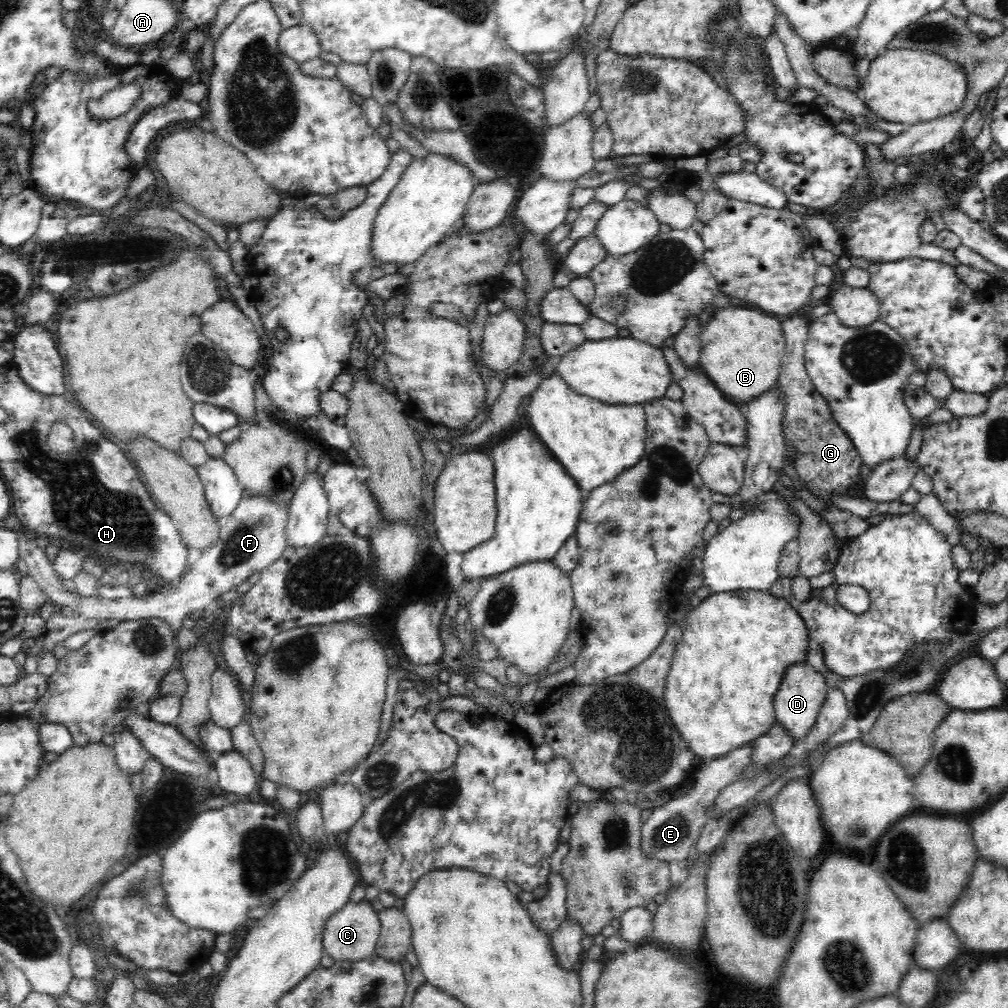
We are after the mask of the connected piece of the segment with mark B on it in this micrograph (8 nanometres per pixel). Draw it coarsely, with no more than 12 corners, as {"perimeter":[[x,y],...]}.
{"perimeter":[[750,308],[716,312],[698,364],[731,403],[778,380],[782,322]]}

